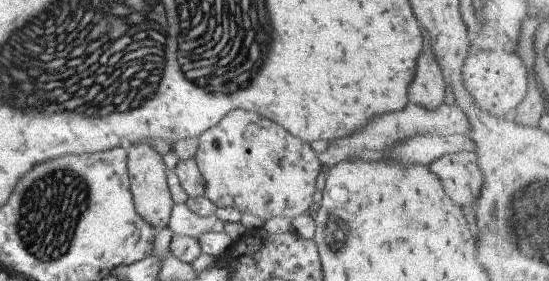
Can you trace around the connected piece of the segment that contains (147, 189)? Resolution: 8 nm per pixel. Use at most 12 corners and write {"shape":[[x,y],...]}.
{"shape":[[150,142],[132,144],[134,209],[154,232],[174,207],[167,168]]}

